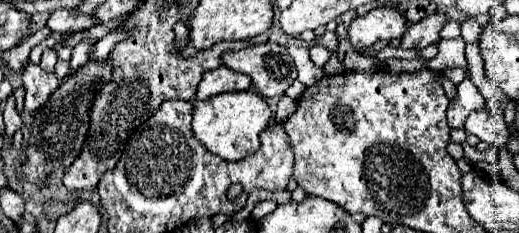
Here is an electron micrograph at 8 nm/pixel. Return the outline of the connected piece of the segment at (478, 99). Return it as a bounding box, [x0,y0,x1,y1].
[448,78,484,128]

